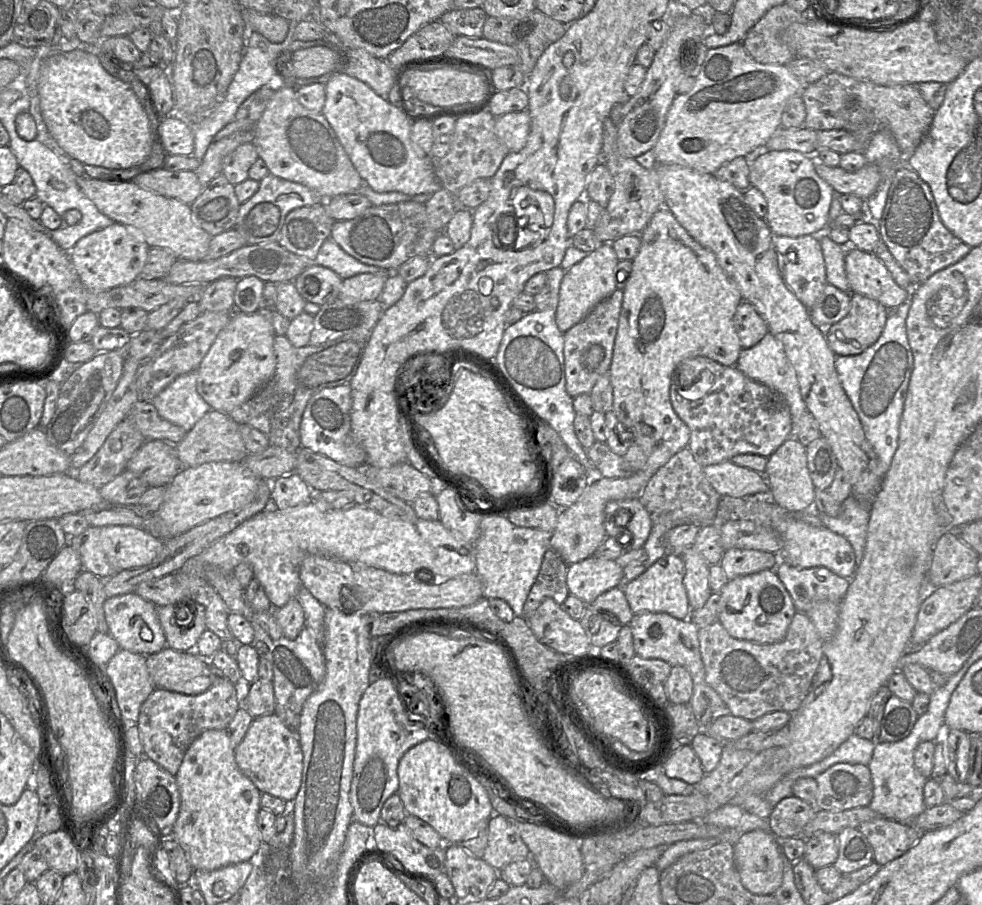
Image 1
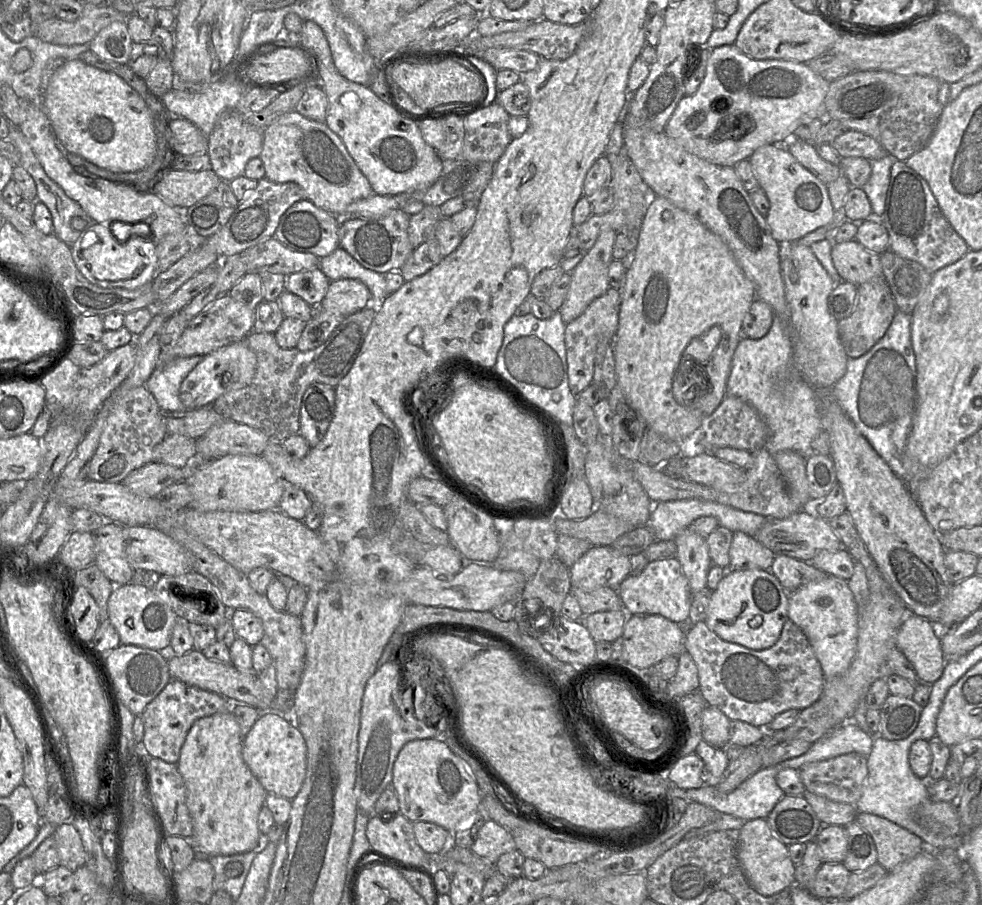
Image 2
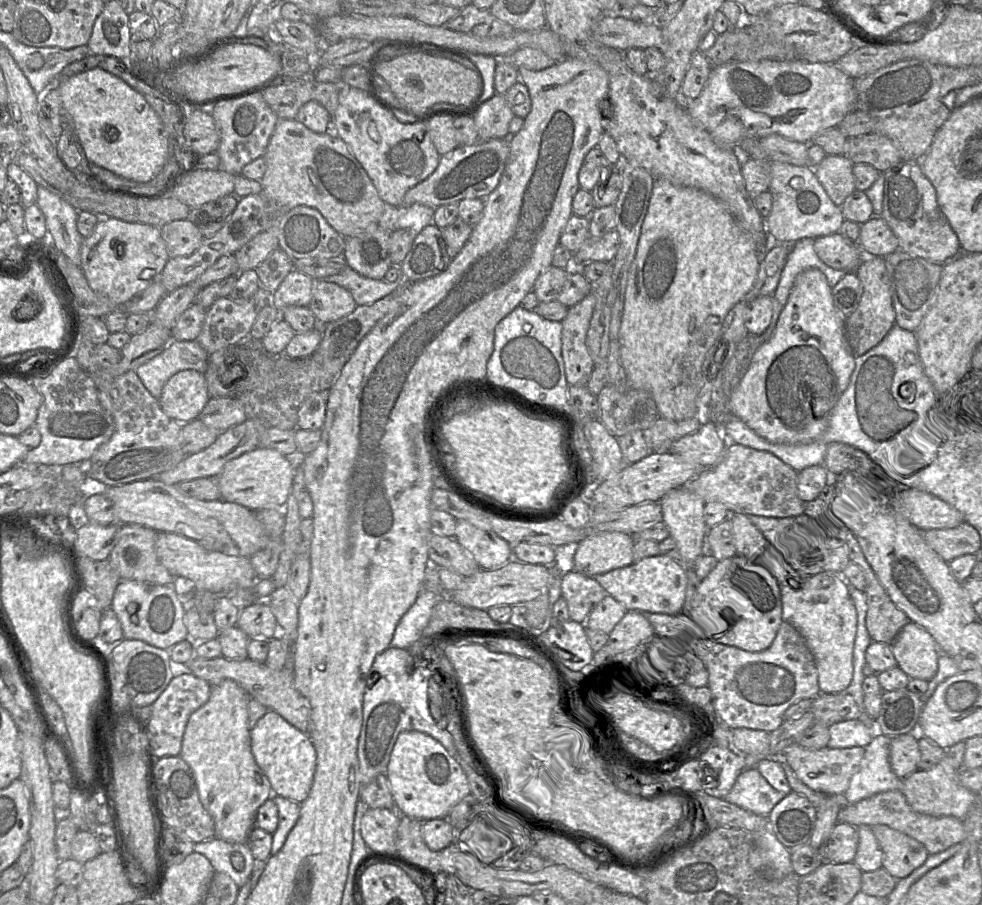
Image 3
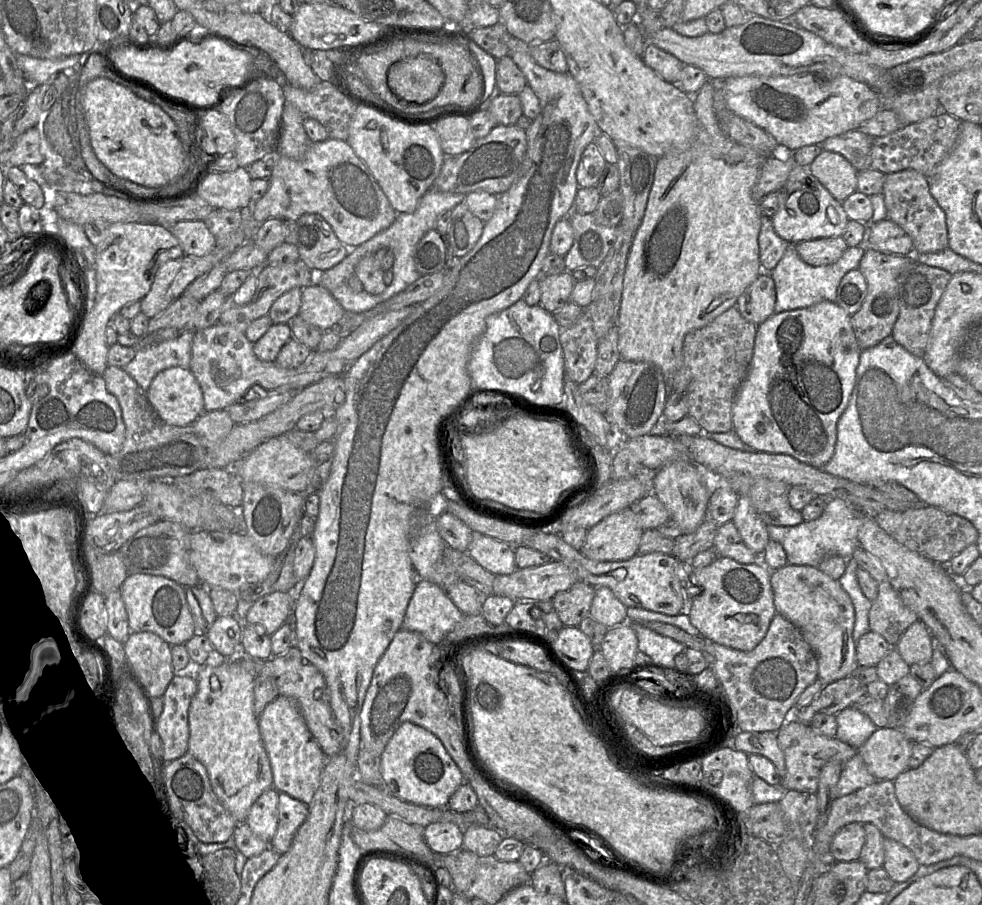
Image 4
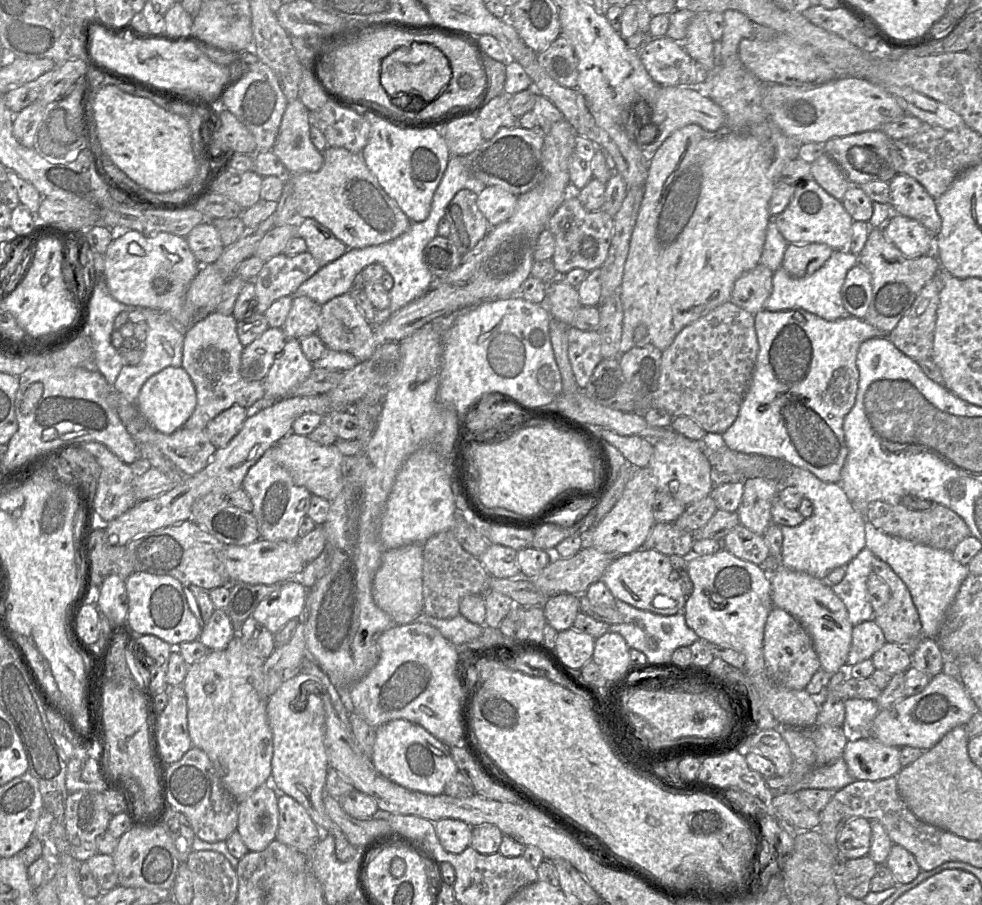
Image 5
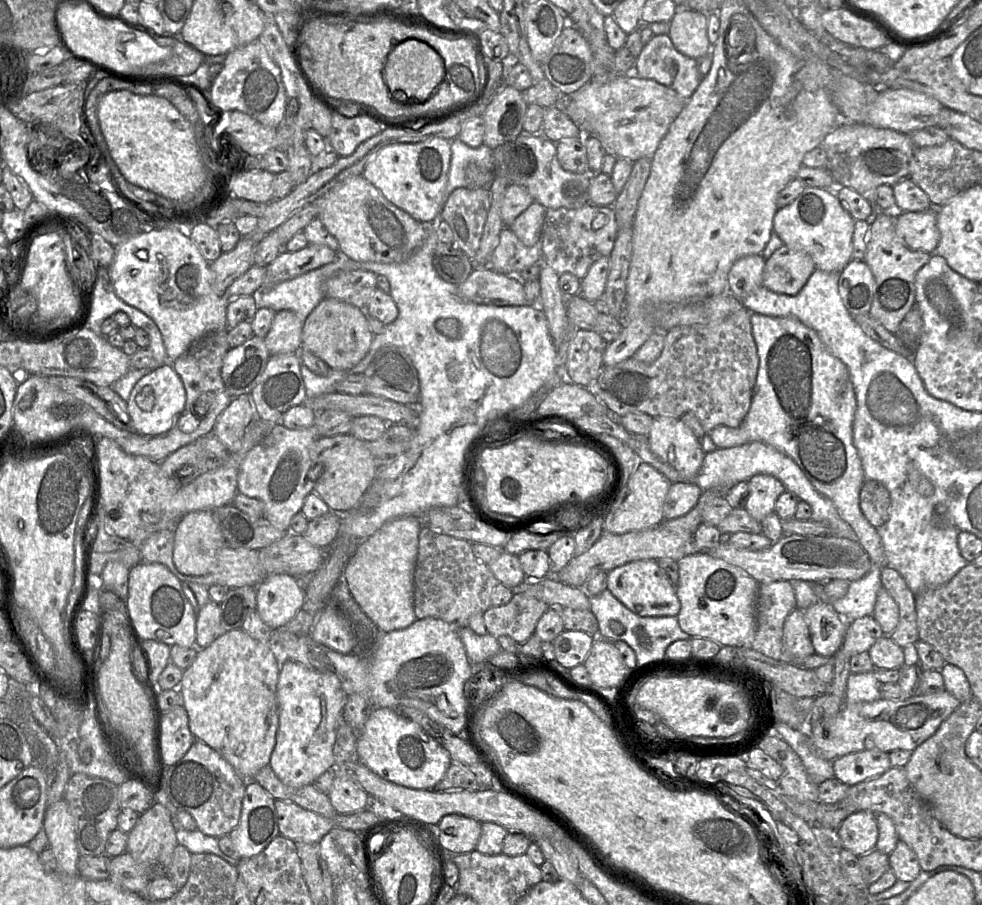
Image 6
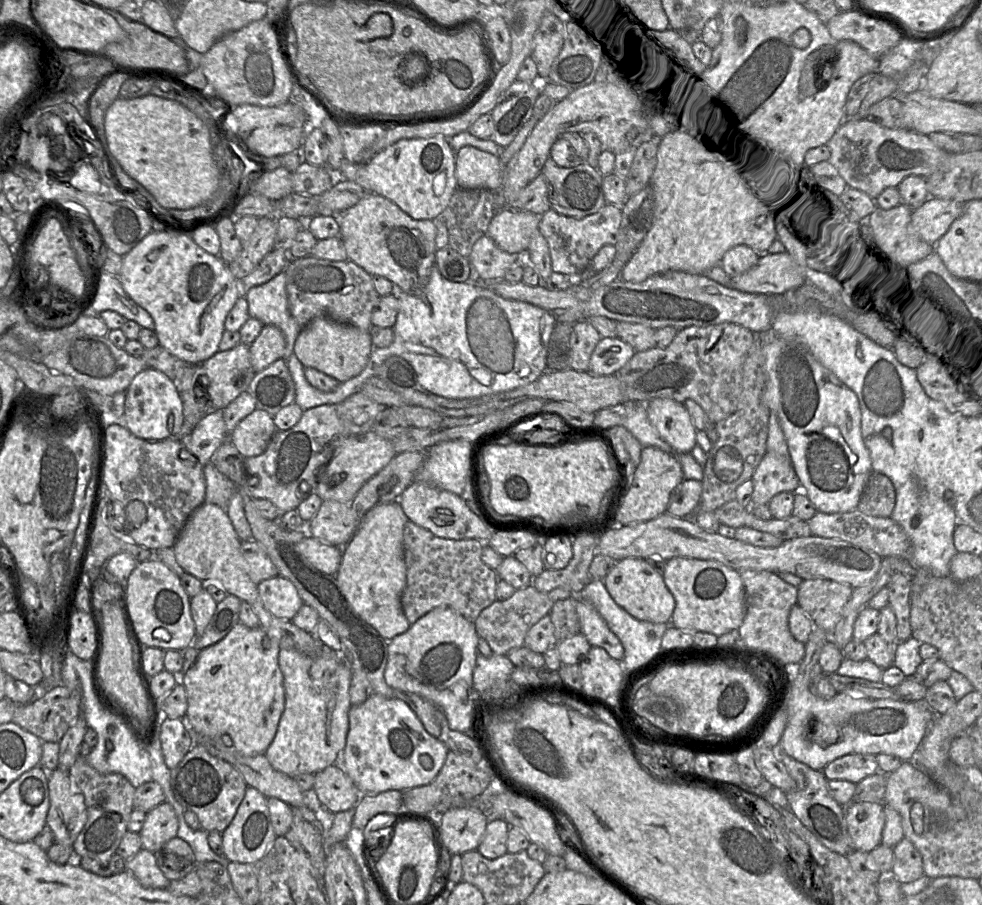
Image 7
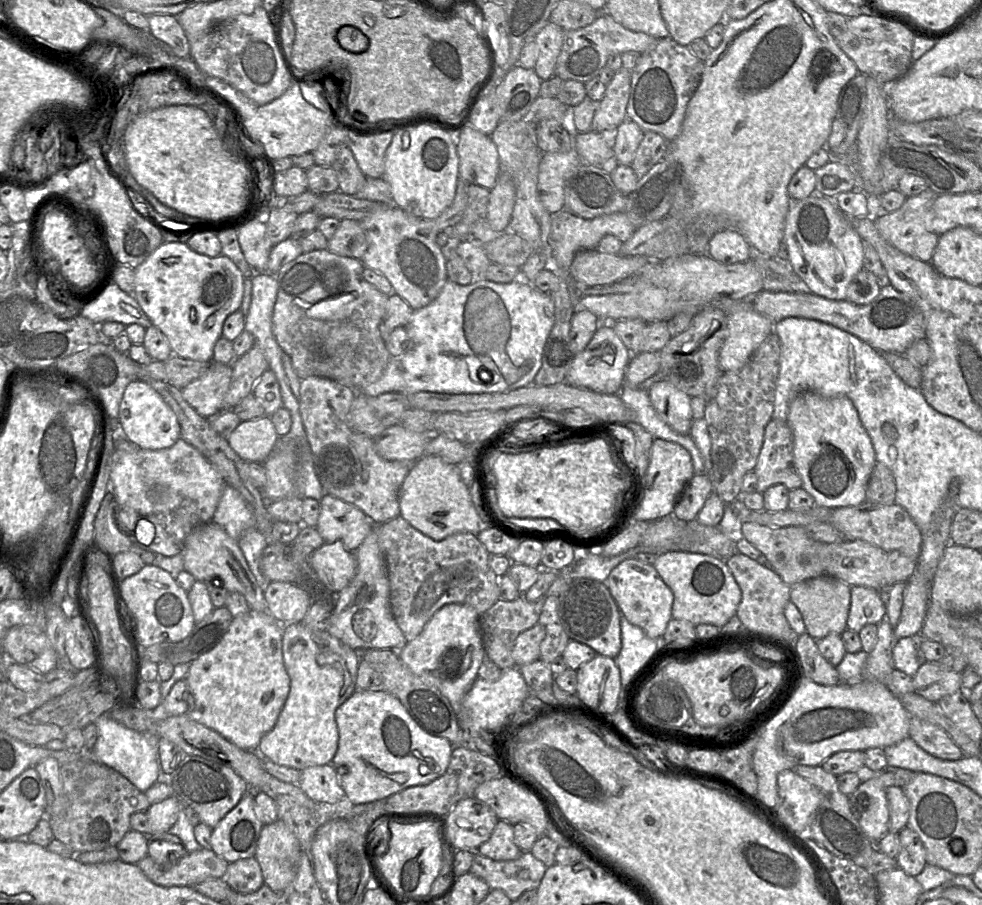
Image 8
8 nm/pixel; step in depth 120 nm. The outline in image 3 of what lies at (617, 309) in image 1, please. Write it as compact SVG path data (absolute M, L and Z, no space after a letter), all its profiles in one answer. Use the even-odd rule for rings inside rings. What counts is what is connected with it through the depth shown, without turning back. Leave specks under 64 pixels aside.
M591 292L570 307L562 321L562 357L570 386L586 386L593 371L594 362L586 345L586 336L594 306L595 296Z

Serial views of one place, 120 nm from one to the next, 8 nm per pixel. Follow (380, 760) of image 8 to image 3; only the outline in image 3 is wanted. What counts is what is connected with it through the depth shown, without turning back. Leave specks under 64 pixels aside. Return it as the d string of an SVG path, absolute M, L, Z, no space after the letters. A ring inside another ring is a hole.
M403 731L398 735L385 775L395 810L401 816L419 821L445 817L453 806L470 795L467 777L458 761L439 741L420 731Z

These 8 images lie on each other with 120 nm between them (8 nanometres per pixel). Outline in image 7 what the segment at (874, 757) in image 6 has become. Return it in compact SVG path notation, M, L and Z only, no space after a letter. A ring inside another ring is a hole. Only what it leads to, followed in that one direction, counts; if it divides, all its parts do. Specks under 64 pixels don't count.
M854 753L830 762L823 773L827 780L847 780L857 784L878 770L876 755Z

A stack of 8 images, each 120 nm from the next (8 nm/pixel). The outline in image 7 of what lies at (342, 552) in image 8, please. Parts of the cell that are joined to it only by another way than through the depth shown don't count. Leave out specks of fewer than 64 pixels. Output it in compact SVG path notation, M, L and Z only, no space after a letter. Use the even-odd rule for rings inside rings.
M310 535L294 545L295 550L318 571L336 575L342 560L342 549Z

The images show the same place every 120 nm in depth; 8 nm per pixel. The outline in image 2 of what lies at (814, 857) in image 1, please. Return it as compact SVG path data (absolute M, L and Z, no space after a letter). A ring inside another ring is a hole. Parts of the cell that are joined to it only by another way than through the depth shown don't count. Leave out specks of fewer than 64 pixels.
M823 825L816 840L822 863L842 863L847 854L848 841L845 828L838 825Z

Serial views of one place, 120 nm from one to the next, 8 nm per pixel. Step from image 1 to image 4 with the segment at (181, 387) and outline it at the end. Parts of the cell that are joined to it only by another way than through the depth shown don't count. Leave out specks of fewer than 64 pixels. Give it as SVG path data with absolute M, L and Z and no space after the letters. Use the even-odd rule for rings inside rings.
M181 331L170 340L163 341L157 345L147 348L136 348L135 357L122 369L128 373L145 392L148 390L153 378L161 371L181 367L189 369L191 360L191 350L193 341L193 331Z

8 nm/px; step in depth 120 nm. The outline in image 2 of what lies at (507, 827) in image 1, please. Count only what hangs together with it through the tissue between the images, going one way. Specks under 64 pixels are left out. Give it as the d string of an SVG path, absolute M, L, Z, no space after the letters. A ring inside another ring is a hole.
M489 819L479 829L470 849L479 857L496 864L501 855L517 847L511 832Z

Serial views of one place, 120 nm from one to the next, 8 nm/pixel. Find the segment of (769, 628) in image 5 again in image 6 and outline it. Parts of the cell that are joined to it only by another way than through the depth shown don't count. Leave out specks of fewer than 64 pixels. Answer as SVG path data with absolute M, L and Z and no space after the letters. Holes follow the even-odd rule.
M796 607L786 617L782 641L785 651L791 657L791 662L786 663L801 665L805 658L815 653L809 627L801 609Z

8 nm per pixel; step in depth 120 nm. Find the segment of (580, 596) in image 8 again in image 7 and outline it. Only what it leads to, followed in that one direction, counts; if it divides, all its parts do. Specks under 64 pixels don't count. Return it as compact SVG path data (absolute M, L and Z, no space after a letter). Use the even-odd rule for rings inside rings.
M577 596L577 613L582 633L591 646L605 649L615 660L622 662L624 647L620 639L610 630L604 618L589 602Z

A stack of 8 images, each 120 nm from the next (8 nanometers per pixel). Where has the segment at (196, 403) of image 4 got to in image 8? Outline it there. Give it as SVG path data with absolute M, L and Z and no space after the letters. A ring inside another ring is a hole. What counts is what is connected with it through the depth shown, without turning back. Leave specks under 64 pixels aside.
M135 380L124 391L119 422L125 438L142 449L161 450L173 446L180 439L180 425L174 411L148 383Z

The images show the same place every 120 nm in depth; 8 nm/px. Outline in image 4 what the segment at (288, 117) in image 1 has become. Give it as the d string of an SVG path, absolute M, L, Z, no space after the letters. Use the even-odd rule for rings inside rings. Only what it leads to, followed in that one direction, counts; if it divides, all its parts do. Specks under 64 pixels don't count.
M332 138L311 142L302 160L277 154L267 192L251 205L258 224L269 218L294 221L306 213L322 216L350 249L387 229L397 216L365 163L346 141Z

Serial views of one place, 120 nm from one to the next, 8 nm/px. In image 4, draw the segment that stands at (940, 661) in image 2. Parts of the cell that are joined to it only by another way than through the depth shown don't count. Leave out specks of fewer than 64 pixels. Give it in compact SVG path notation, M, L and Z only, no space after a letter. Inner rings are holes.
M916 621L902 634L893 648L909 666L929 663L933 652L932 635L921 621Z

